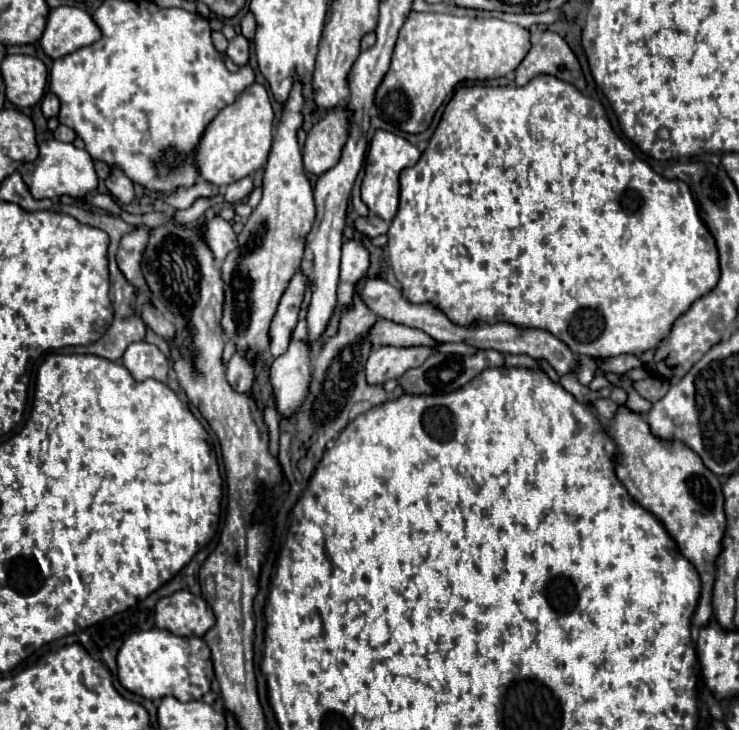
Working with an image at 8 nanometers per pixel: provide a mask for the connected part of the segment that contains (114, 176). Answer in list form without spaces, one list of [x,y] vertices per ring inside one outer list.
[[[112,168],[112,174],[110,174],[108,180],[106,180],[106,188],[108,188],[110,194],[114,196],[114,200],[116,200],[118,204],[122,204],[122,206],[126,206],[126,204],[130,204],[130,202],[134,200],[134,196],[132,196],[134,186],[132,186],[132,182],[124,176],[124,172],[120,172],[118,168]]]

